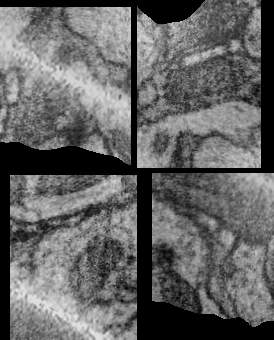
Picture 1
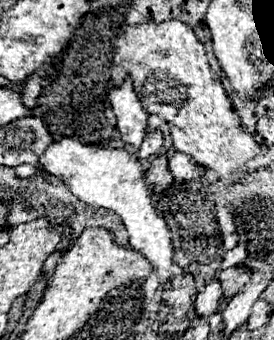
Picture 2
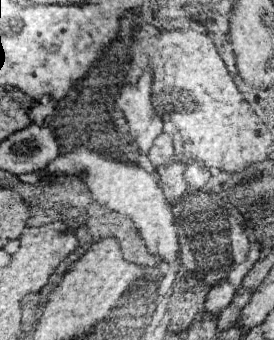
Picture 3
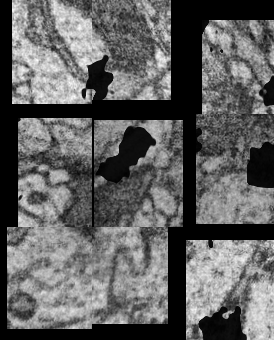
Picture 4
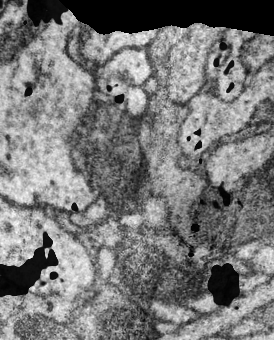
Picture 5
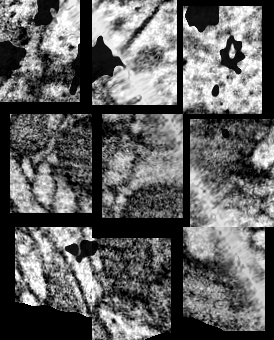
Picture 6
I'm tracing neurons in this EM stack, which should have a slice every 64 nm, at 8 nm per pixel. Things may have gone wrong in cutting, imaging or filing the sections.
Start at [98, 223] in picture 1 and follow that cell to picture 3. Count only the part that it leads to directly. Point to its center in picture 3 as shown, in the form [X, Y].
[191, 87]

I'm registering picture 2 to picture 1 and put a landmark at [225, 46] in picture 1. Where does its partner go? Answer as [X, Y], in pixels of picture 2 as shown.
[230, 246]

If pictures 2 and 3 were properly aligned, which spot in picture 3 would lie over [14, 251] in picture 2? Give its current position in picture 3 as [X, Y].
[23, 255]

